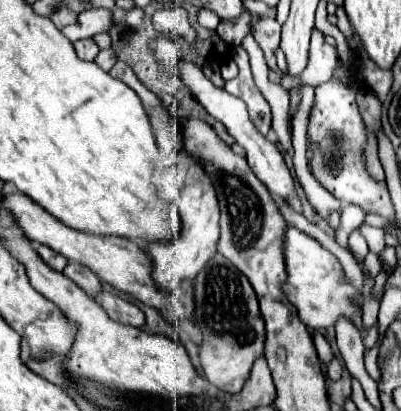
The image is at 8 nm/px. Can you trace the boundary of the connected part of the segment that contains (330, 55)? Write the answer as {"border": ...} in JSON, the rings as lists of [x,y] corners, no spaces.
{"border":[[[313,28],[311,34],[311,48],[309,48],[309,66],[301,74],[301,80],[309,86],[323,84],[333,78],[333,70],[339,66],[339,54],[335,46],[325,42],[325,36]]]}

